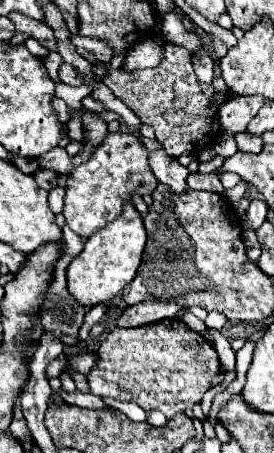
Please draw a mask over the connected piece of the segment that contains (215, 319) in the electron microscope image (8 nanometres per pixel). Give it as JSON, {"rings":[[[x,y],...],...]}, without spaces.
{"rings":[[[212,311],[208,313],[204,323],[206,327],[221,330],[227,321],[227,318],[223,314]]]}

